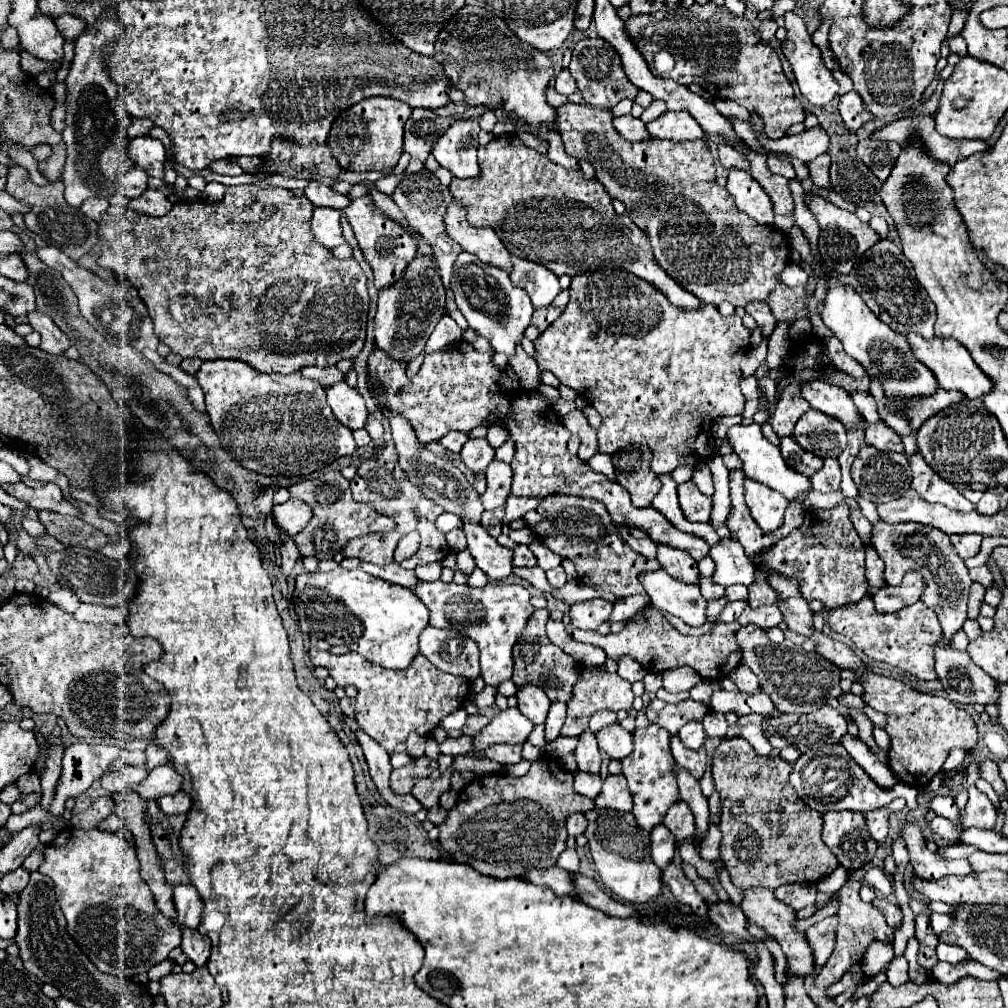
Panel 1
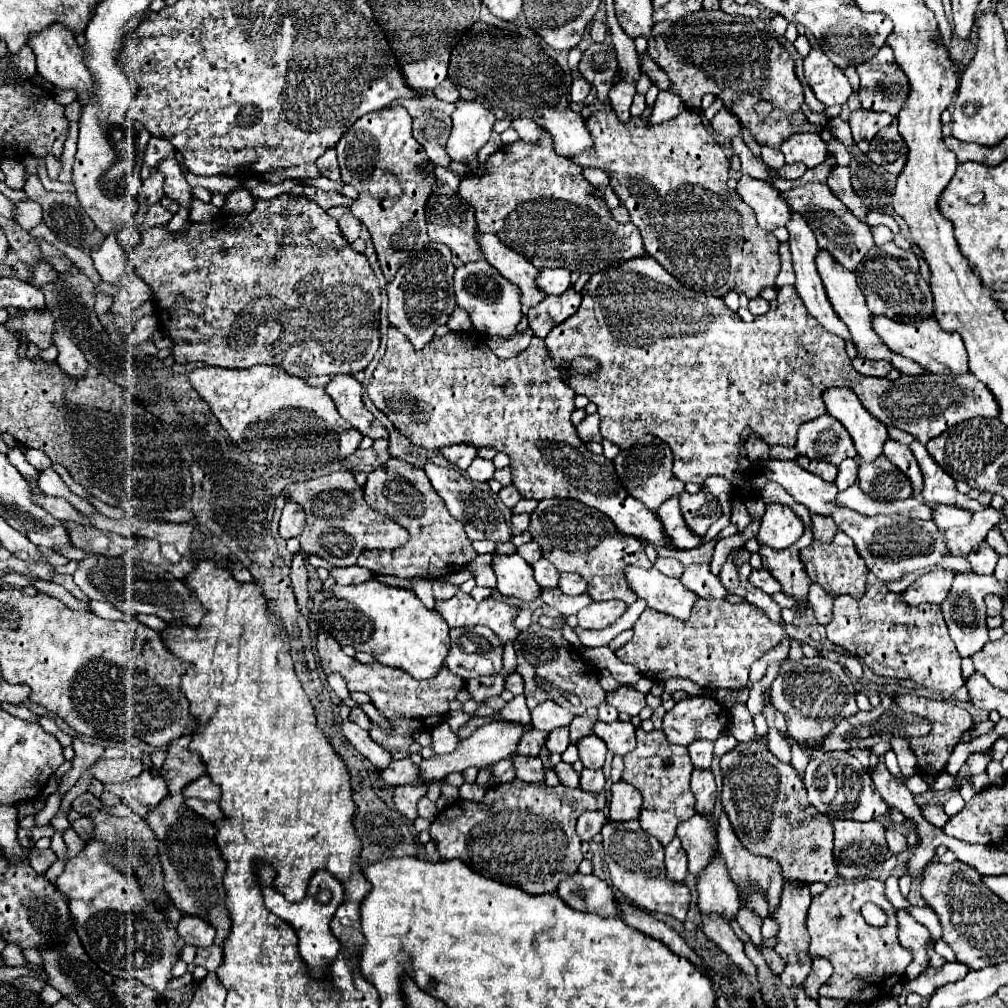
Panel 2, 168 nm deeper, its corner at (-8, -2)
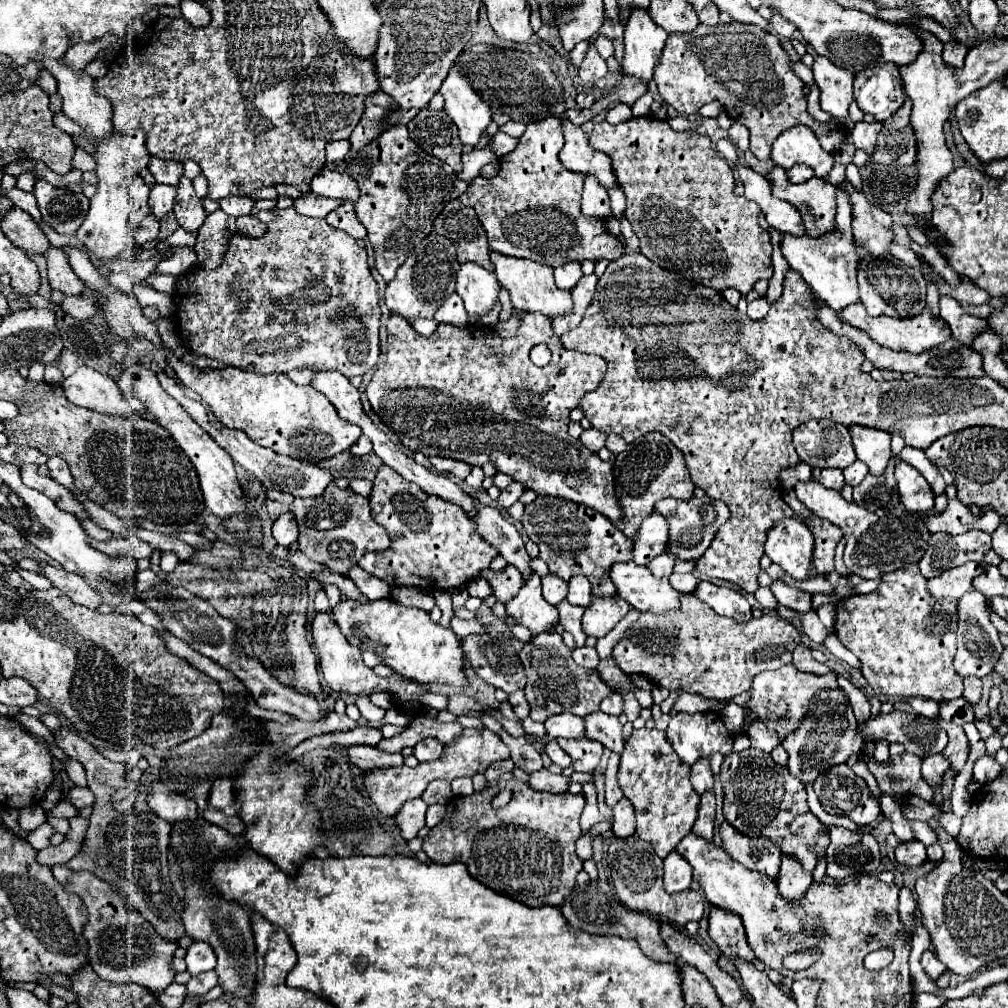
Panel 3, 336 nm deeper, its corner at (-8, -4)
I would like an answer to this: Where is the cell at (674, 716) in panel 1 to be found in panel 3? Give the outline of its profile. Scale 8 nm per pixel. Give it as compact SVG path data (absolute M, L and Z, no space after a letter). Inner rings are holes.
M677 713L671 717L667 737L679 759L687 765L713 753L727 755L733 751L733 735L725 729L721 715L707 713Z

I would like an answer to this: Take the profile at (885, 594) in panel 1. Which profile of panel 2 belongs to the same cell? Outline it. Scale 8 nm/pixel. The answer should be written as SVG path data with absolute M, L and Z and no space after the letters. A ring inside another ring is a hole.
M935 569L921 575L913 585L909 585L901 593L901 601L905 605L921 605L921 603L941 603L951 587L955 571Z

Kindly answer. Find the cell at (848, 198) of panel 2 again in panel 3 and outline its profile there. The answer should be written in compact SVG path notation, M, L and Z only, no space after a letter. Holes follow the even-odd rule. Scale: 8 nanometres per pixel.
M845 181L841 187L849 193L853 205L853 237L867 247L873 257L889 255L889 245L893 243L891 215L879 207L873 207L849 181Z

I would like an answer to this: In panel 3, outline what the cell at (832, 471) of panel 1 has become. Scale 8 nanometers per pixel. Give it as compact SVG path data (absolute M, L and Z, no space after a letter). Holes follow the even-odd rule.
M857 459L853 465L849 465L847 469L843 469L843 473L845 473L845 483L851 485L851 487L855 487L859 481L863 481L863 477L869 473L869 469L867 469L867 465L863 461Z

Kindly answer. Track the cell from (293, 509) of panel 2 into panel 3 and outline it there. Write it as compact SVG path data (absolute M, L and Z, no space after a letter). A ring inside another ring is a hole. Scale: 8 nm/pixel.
M287 511L283 513L275 523L273 523L273 537L279 545L289 547L291 543L297 541L297 523L293 519L293 515Z

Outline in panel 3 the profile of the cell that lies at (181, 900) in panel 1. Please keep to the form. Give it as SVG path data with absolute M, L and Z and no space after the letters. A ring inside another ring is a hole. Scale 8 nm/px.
M195 941L195 943L187 949L185 961L187 961L187 971L189 971L191 975L199 975L199 973L211 971L211 969L215 969L215 965L217 965L213 947L209 947L207 943L201 943L201 941Z

